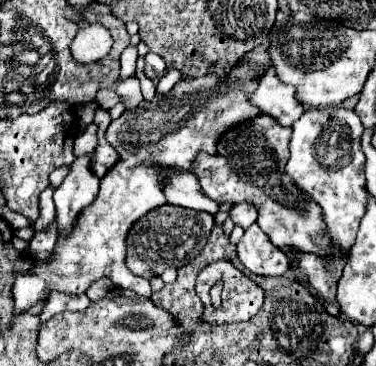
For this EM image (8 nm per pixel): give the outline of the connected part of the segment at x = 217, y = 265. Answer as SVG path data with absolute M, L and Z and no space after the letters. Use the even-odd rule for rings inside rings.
M215 261L211 265L207 265L199 277L197 277L197 295L203 301L205 313L203 319L209 323L239 323L239 321L247 321L251 319L263 305L263 291L257 283L253 283L243 271L239 271L237 267L233 267L229 261ZM215 283L221 283L221 307L213 307L211 297L209 297L209 289Z

